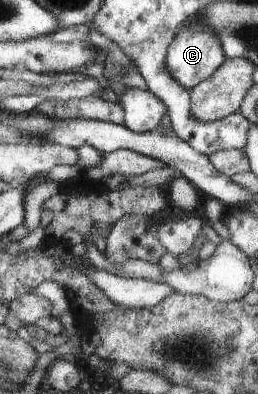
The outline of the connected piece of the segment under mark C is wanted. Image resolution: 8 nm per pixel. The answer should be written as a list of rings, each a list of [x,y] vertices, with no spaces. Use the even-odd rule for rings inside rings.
[[[191,16],[178,27],[171,44],[167,47],[167,54],[165,54],[167,74],[175,82],[179,82],[179,86],[183,86],[188,91],[207,76],[211,76],[211,72],[215,68],[219,68],[225,60],[223,50],[221,50],[221,42],[211,32],[211,28],[207,28],[203,24],[193,24],[189,20],[191,20]]]

